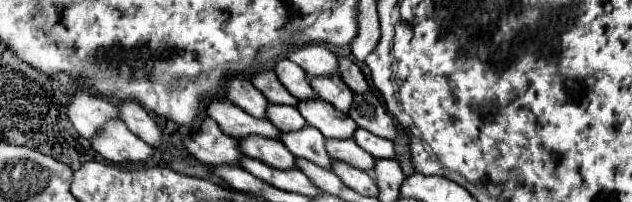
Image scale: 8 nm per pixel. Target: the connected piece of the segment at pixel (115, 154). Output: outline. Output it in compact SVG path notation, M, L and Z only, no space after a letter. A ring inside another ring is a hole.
M110 121L92 139L92 147L108 161L122 165L122 163L142 163L154 157L154 147L138 139L122 121Z

